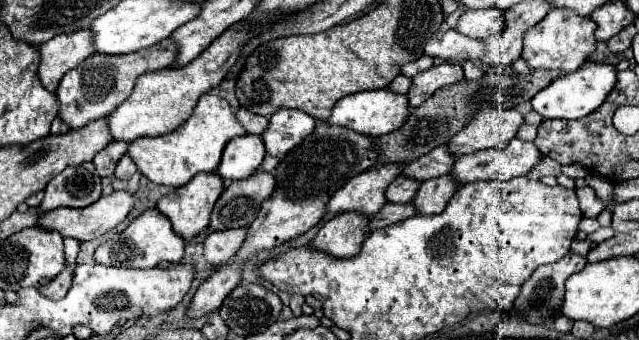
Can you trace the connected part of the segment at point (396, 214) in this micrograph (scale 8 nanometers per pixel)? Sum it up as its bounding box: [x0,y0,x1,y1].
[368,203,416,233]

